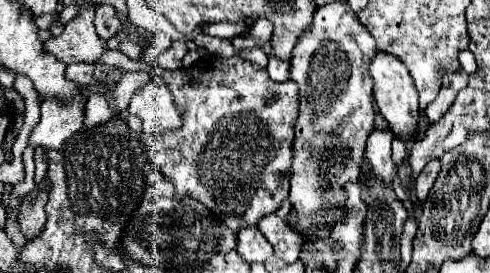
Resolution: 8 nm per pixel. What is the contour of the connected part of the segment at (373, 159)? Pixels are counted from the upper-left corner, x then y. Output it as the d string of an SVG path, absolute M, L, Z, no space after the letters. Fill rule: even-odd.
M374 129L368 137L366 147L366 161L386 185L392 185L392 171L394 171L394 163L390 157L390 143L392 133L388 129Z

